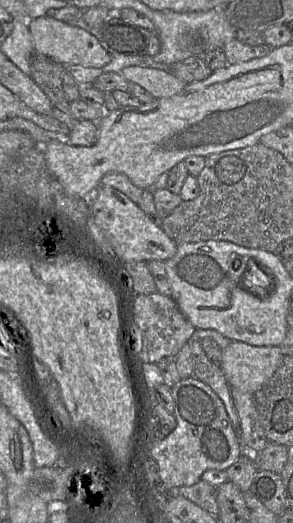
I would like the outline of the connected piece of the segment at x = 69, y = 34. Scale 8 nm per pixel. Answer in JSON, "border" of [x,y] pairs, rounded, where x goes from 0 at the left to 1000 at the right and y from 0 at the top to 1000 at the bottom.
{"border":[[[160,31],[96,38],[96,52],[113,75],[116,101],[154,105],[218,128],[273,124],[348,130],[379,117],[379,105],[341,86],[338,78],[270,52]]]}

